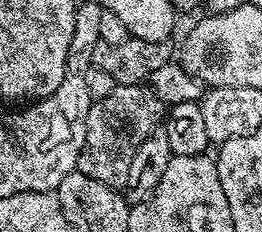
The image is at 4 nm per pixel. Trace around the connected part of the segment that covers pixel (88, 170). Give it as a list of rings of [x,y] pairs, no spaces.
[[[115,85],[113,92],[109,92],[109,96],[105,96],[105,100],[97,100],[91,103],[89,120],[85,124],[85,144],[81,148],[81,156],[79,157],[79,171],[85,176],[93,176],[93,180],[101,180],[101,184],[109,184],[116,188],[126,187],[129,164],[133,160],[137,148],[141,148],[144,140],[150,134],[155,133],[164,118],[165,107],[162,100],[146,85]]]

